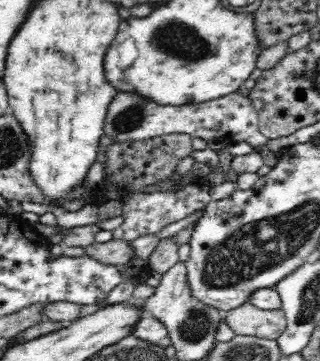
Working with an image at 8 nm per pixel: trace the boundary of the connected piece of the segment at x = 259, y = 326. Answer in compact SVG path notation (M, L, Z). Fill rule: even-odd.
M247 302L228 311L226 321L236 335L257 336L269 340L277 340L287 328L283 309L261 310Z

